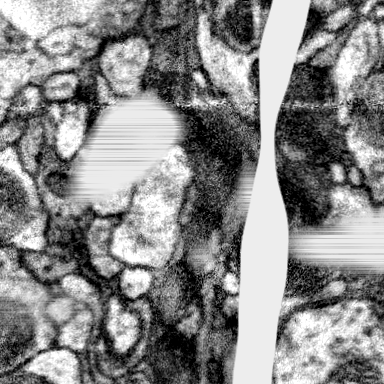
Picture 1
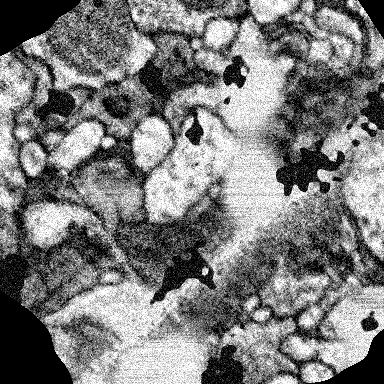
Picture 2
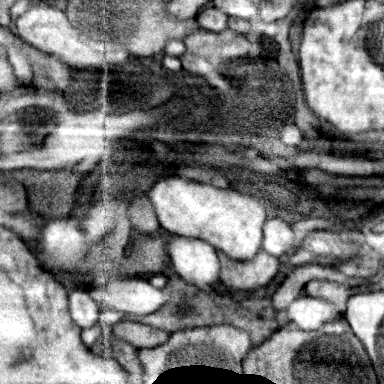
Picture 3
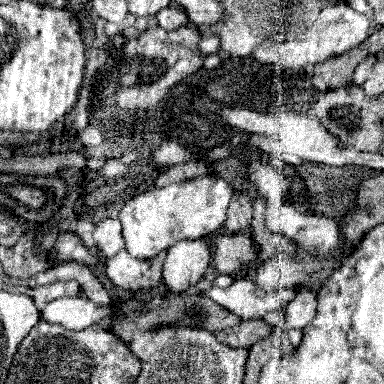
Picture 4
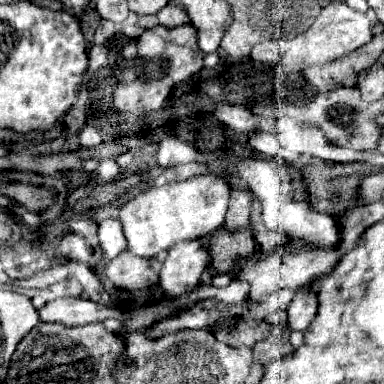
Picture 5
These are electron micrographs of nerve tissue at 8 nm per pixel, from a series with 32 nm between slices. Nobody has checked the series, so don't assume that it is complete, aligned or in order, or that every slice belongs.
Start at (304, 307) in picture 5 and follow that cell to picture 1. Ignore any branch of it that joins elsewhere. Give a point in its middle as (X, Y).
(61, 87)

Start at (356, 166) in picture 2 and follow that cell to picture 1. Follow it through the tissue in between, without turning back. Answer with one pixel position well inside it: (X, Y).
(330, 367)

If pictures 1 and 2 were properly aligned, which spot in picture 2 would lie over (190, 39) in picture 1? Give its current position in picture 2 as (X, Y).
(66, 290)

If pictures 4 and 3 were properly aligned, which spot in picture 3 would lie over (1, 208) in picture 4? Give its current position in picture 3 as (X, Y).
(382, 208)

